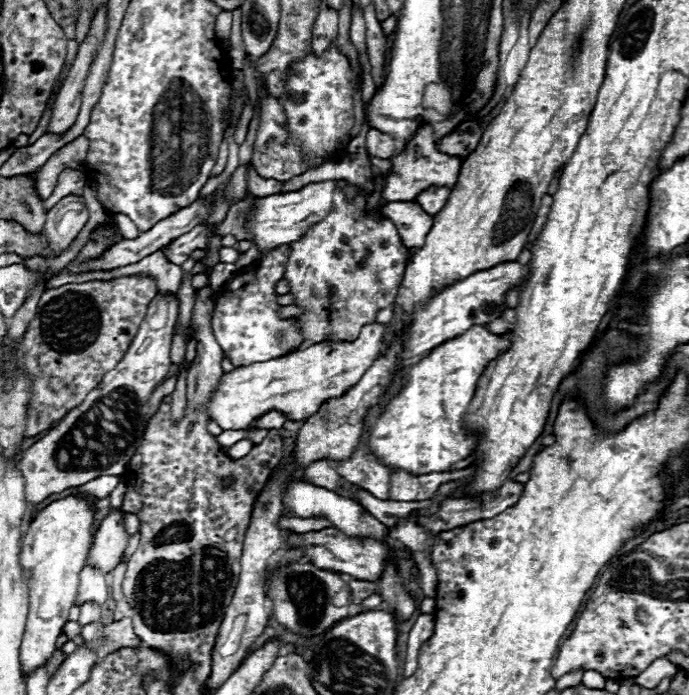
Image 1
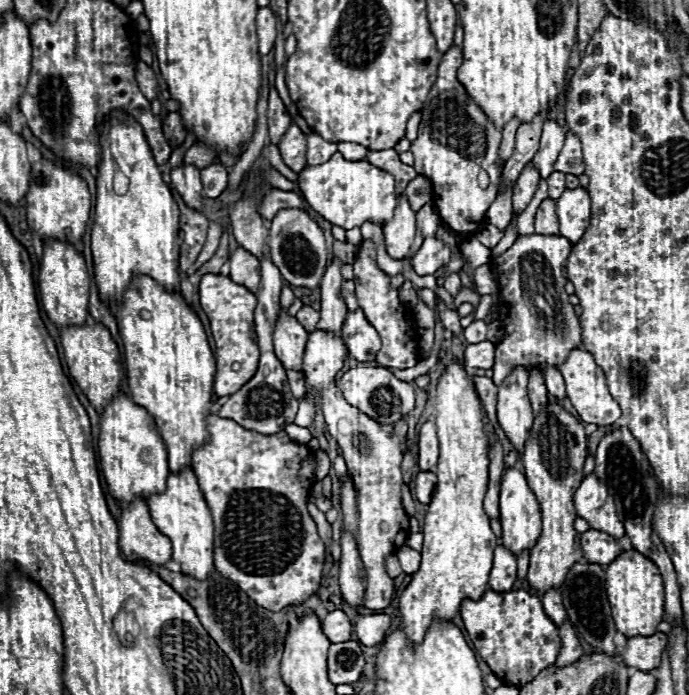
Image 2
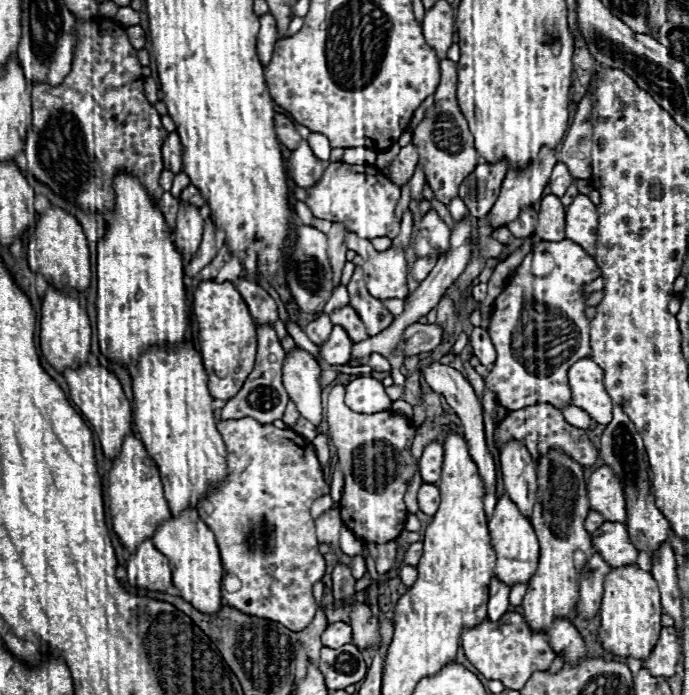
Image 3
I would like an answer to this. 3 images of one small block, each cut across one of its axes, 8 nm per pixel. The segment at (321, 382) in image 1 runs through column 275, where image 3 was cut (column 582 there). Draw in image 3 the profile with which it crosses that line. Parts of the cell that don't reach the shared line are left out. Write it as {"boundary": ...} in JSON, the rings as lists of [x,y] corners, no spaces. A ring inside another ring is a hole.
{"boundary":[[[582,358],[568,370],[568,380],[574,406],[582,408],[598,424],[608,424],[612,420],[612,400],[604,390],[600,366],[590,358]]]}

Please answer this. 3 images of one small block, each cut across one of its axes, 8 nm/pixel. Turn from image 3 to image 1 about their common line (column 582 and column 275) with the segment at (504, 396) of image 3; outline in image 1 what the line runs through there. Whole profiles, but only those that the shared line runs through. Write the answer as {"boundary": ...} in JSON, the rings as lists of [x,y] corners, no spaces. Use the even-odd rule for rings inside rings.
{"boundary":[[[280,246],[268,252],[256,268],[236,274],[216,296],[212,330],[222,352],[232,360],[234,366],[248,366],[254,362],[266,362],[272,358],[286,356],[294,352],[302,342],[294,320],[282,320],[276,314],[280,306],[276,304],[278,294],[274,292],[274,286],[280,282],[280,278],[284,278],[288,252],[288,246]]]}

